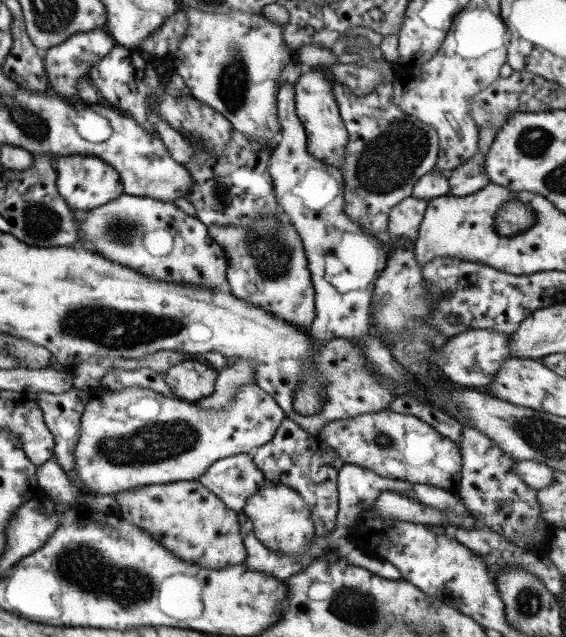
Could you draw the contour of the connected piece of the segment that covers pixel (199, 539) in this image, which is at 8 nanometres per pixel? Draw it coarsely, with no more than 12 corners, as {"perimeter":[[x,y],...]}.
{"perimeter":[[198,480],[113,496],[181,561],[246,558],[237,513]]}

